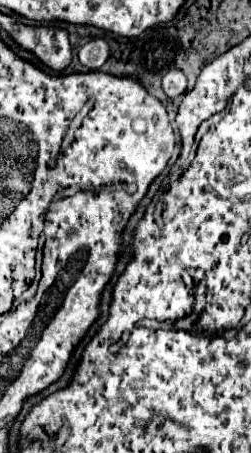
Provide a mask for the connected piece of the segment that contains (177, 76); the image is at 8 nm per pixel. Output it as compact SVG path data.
M171 68L171 70L163 76L161 86L163 86L165 96L169 96L169 98L177 98L177 96L181 96L181 94L187 90L187 78L185 78L183 70L179 70L179 68Z

